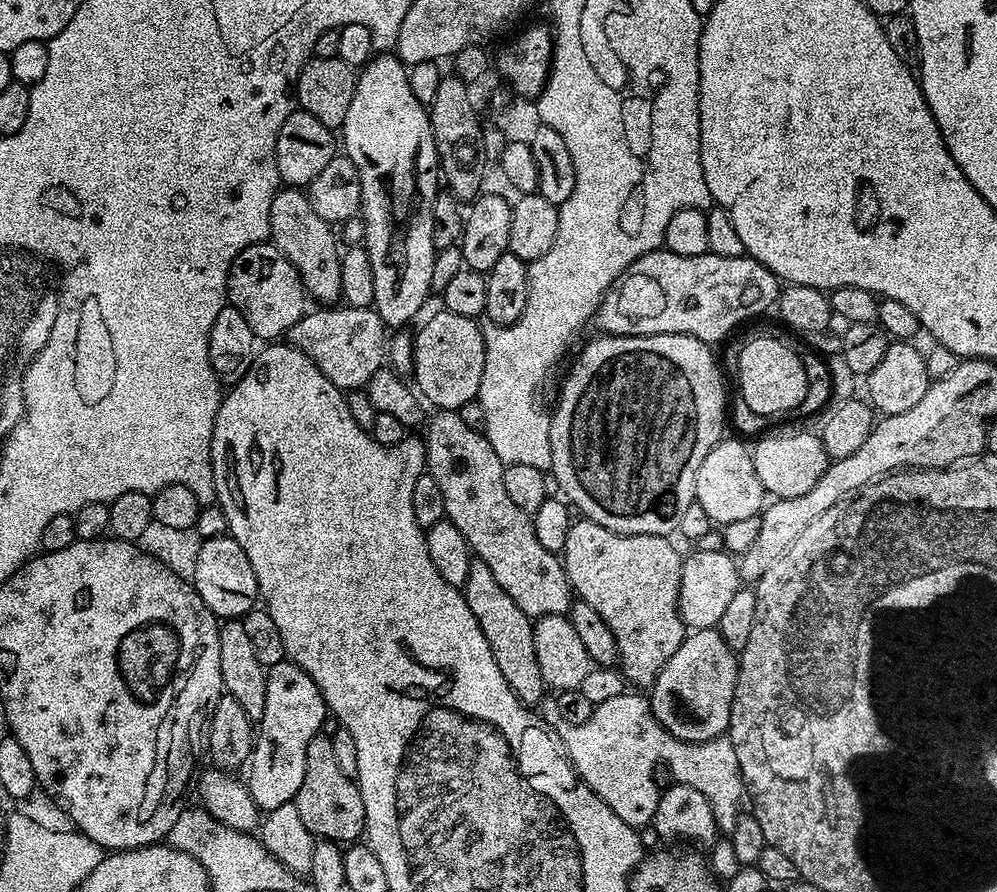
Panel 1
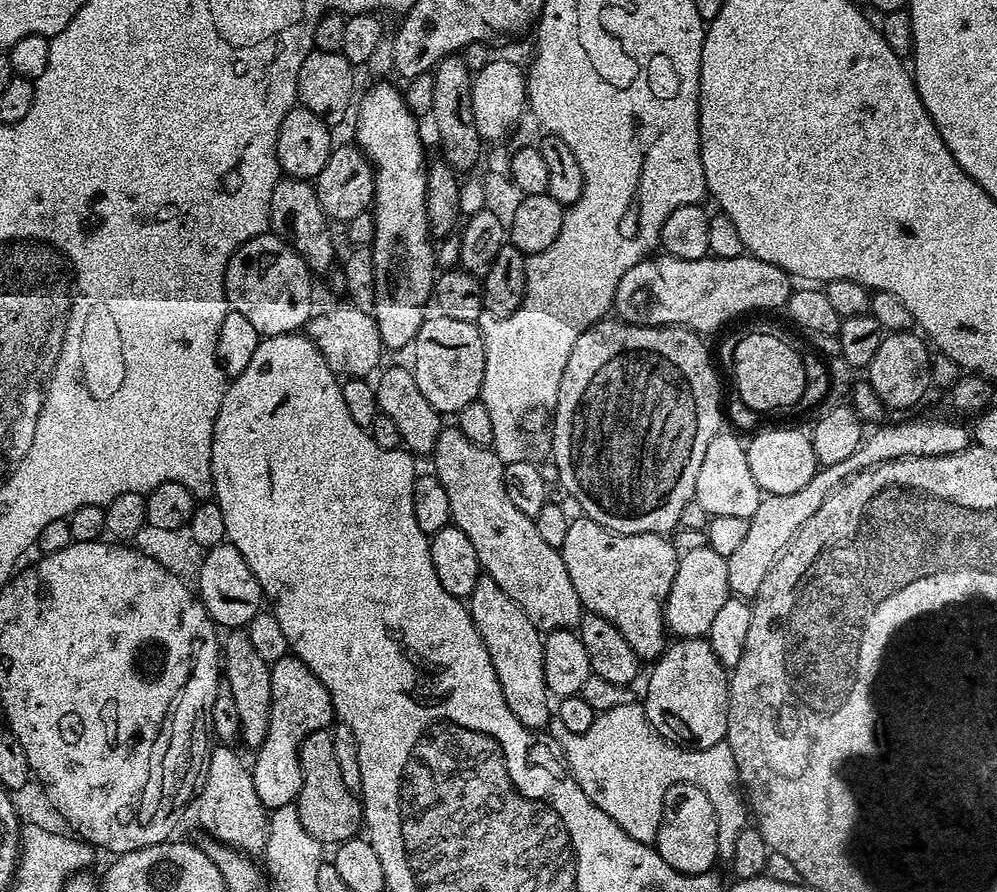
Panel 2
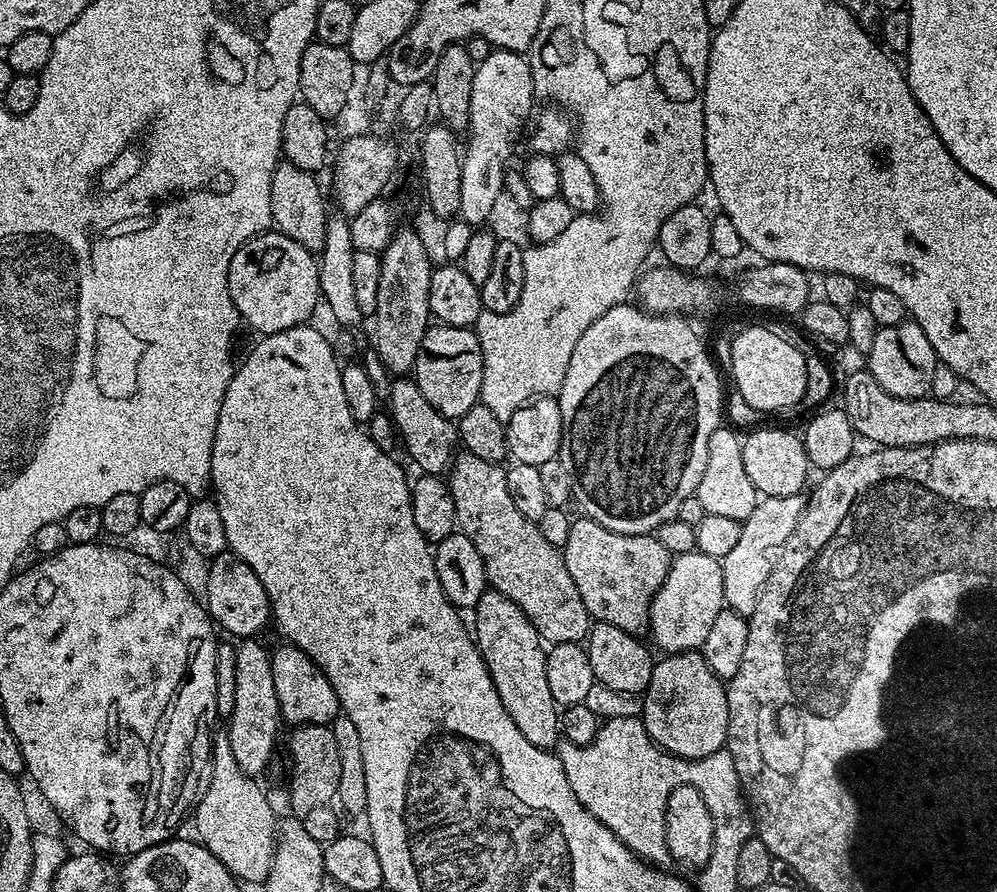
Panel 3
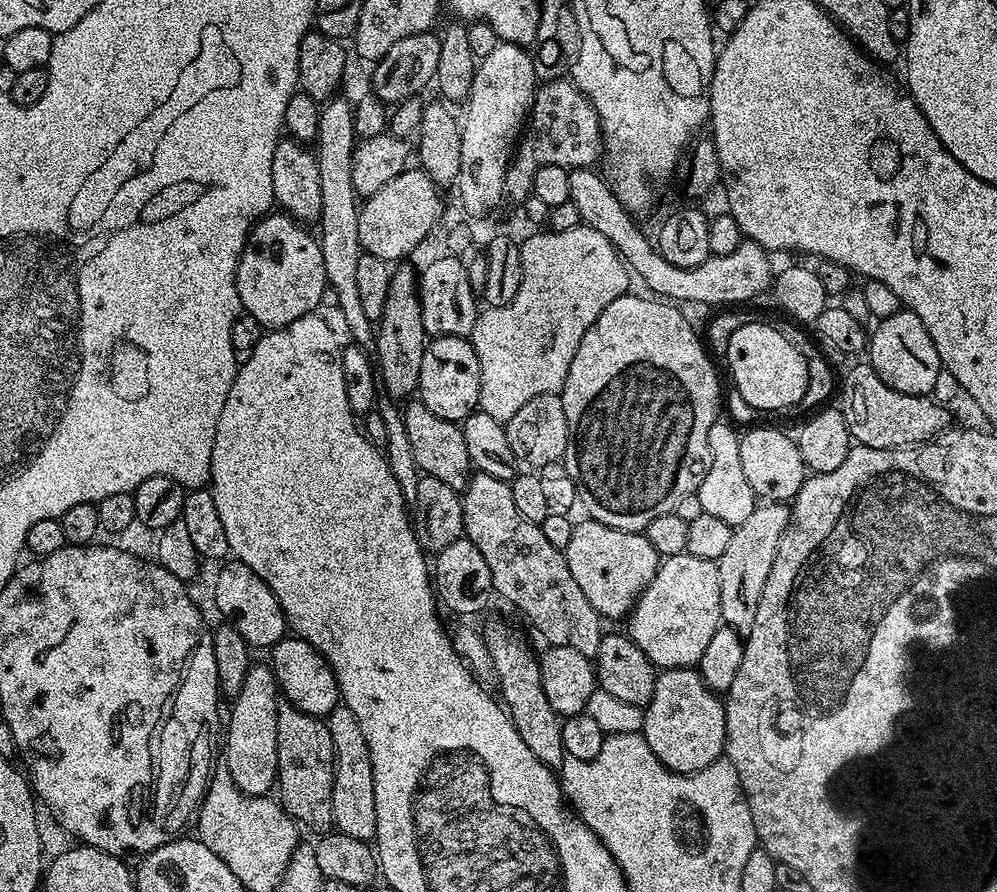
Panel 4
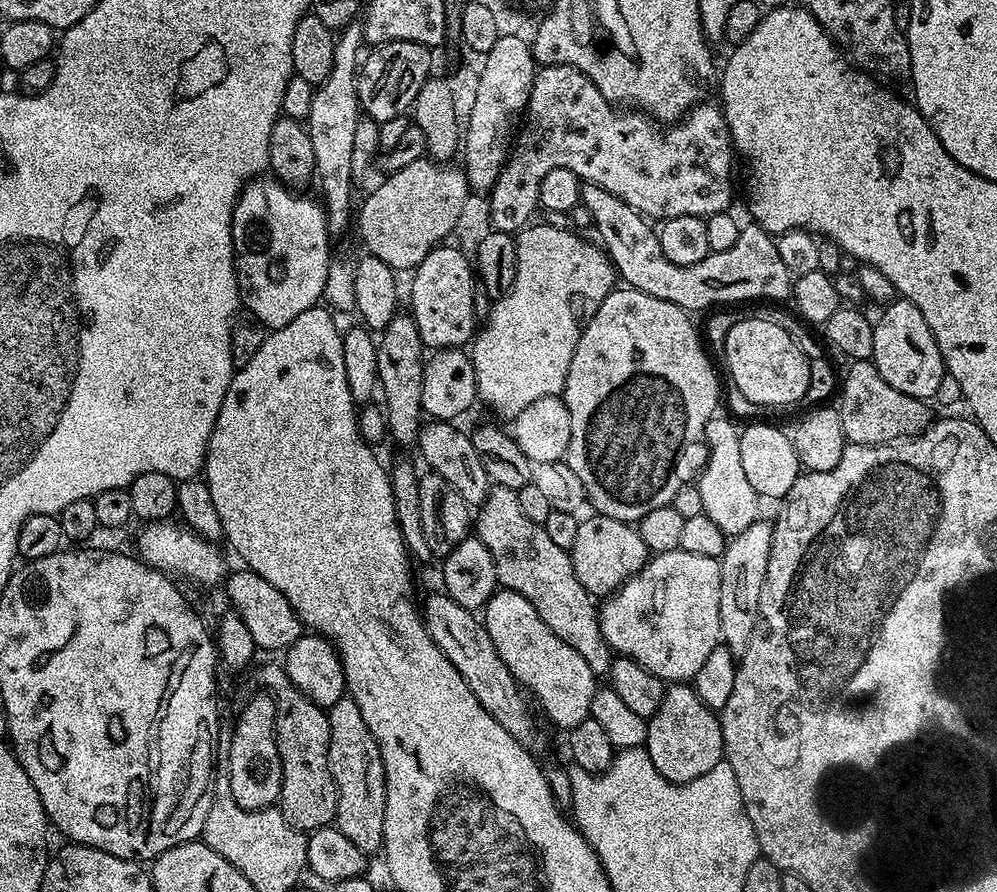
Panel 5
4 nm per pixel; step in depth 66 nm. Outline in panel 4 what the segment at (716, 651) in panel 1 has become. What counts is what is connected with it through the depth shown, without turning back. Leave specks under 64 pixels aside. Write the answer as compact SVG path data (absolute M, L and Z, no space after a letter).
M695 667L665 668L656 677L654 698L644 708L642 734L672 772L697 772L725 755L725 701L706 686Z

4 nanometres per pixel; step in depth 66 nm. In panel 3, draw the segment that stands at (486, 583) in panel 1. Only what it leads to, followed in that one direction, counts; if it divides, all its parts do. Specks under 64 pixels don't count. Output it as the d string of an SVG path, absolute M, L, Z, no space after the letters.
M489 587L482 598L478 598L474 615L476 646L510 722L514 722L514 726L518 726L520 733L534 746L555 749L561 739L558 727L560 712L546 678L548 658L545 641L541 640L538 630L534 630L530 618L526 618L526 614L522 614L522 610L518 610L518 606L496 588Z

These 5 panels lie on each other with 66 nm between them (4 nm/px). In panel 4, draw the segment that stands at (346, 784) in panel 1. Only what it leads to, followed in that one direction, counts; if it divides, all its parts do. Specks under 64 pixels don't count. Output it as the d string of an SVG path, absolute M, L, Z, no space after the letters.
M281 703L278 710L278 750L278 800L284 812L304 828L306 826L320 828L319 830L331 829L336 755L327 723L321 717L307 716L292 704Z

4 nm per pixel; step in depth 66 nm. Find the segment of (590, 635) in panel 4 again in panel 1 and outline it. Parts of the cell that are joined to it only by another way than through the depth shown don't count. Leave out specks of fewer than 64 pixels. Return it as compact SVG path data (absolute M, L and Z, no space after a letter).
M440 410L435 415L433 420L431 417L427 421L428 433L423 433L422 436L424 462L427 475L432 476L442 490L442 498L446 502L445 517L450 522L454 522L458 530L462 530L462 538L466 538L473 557L490 566L498 586L502 586L502 590L506 590L506 594L510 594L510 598L518 602L518 610L533 618L565 615L572 607L574 593L572 585L568 582L568 575L564 572L561 557L538 543L532 518L522 510L518 510L514 502L510 502L502 482L505 465L498 458L498 454L494 454L494 446L490 446L481 429L466 426L466 422L462 422L459 411Z

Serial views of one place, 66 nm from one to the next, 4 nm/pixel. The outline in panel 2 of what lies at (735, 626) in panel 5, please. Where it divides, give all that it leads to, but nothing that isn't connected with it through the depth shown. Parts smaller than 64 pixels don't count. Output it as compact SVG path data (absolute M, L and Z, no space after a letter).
M928 420L925 424L888 424L885 428L876 428L867 433L861 440L858 450L850 454L850 458L842 458L842 462L834 462L834 466L823 466L802 486L802 490L794 490L794 494L765 495L761 499L758 510L748 517L746 539L734 554L726 557L728 562L728 591L745 598L755 597L756 591L766 582L766 574L776 564L780 555L788 549L788 543L798 534L798 530L810 518L814 518L814 510L832 496L832 491L840 487L849 476L857 476L868 468L878 466L882 462L901 460L907 456L949 456L969 447L970 432L952 420Z

